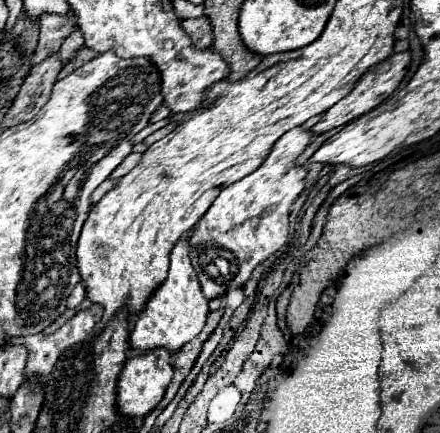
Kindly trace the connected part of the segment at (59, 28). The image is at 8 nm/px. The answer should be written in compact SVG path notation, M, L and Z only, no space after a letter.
M44 15L44 19L40 21L40 39L38 39L38 47L34 51L32 63L40 63L52 51L58 51L66 35L74 29L74 25L76 25L76 19L72 15L68 17Z

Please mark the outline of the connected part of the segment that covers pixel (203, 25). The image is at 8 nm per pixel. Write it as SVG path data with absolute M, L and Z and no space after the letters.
M198 17L198 19L184 19L182 21L182 29L190 35L192 45L198 49L210 47L212 45L212 29L210 29L210 21L206 17Z

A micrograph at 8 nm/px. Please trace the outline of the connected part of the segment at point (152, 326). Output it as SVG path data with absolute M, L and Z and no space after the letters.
M182 237L170 253L170 271L168 277L152 291L148 303L136 317L136 323L130 331L130 345L138 351L148 351L154 347L166 347L170 351L180 349L192 337L196 337L208 315L208 299L200 291L196 271L190 263L190 237Z

